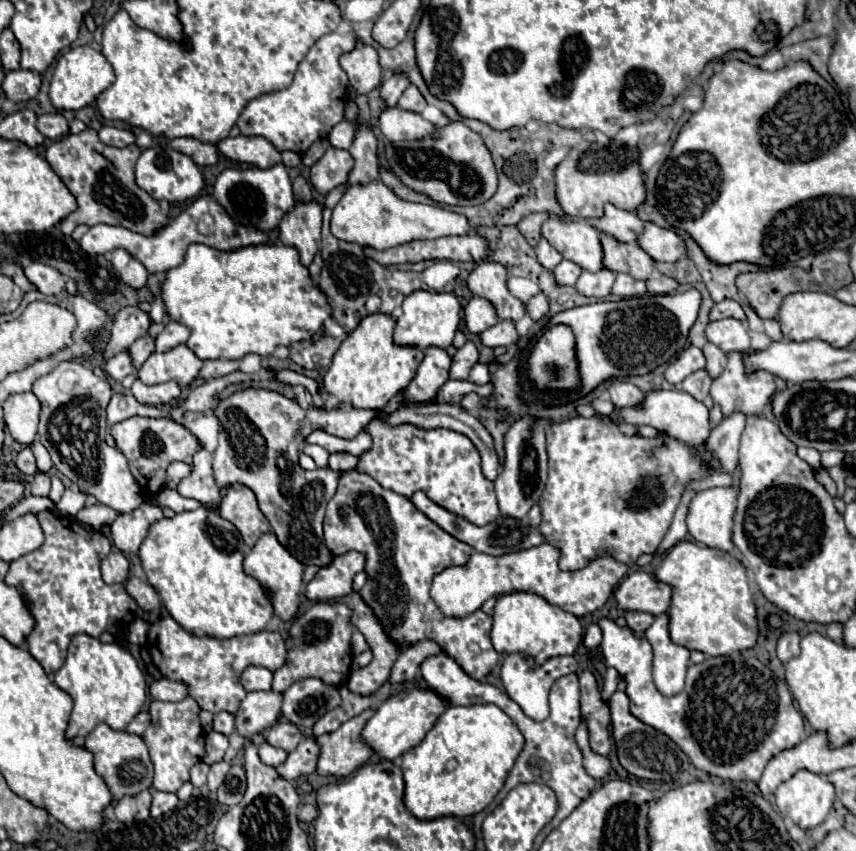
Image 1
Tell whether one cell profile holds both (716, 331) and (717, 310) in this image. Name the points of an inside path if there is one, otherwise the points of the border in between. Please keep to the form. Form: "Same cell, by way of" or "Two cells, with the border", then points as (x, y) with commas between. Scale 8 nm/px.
Two cells, with the border (710, 321), (724, 320), (725, 318), (734, 318), (746, 323)

